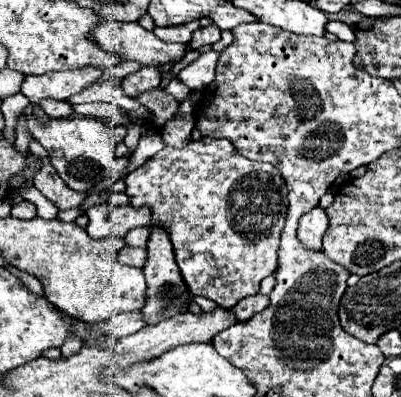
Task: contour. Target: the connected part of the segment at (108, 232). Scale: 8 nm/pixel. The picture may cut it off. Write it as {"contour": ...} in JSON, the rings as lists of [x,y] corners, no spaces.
{"contour":[[[111,202],[97,204],[87,212],[89,224],[87,234],[91,238],[107,238],[107,236],[125,236],[131,228],[151,226],[149,208],[133,208],[131,204],[113,206]]]}

